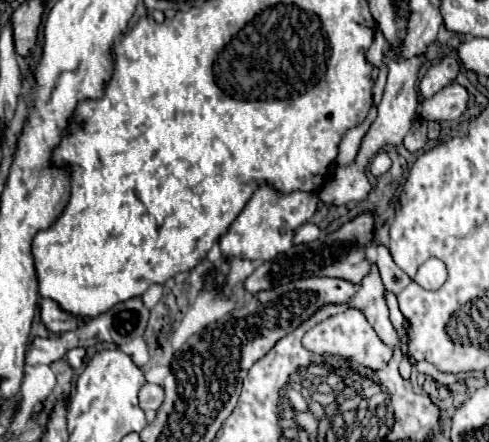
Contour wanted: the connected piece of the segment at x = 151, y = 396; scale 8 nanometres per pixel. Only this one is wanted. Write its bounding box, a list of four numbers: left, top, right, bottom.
[139,383,165,415]

